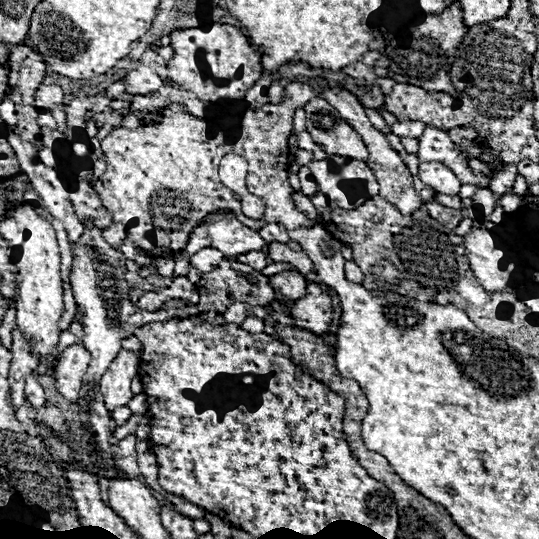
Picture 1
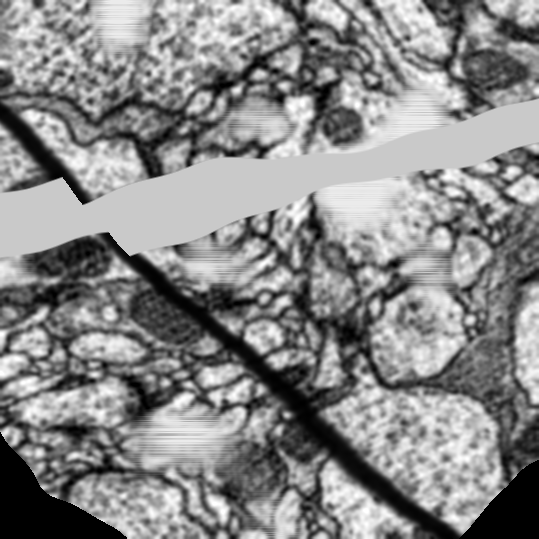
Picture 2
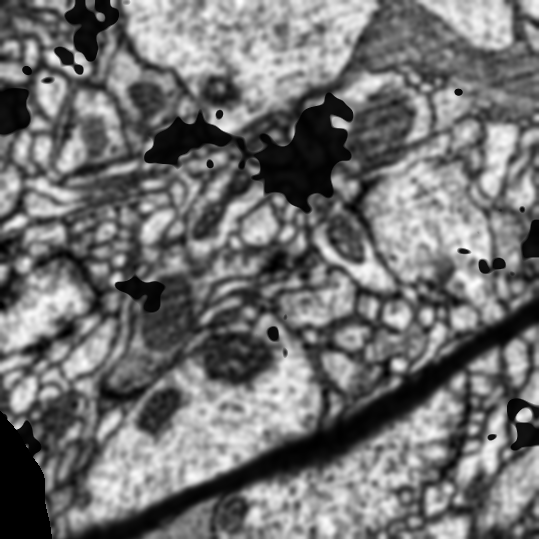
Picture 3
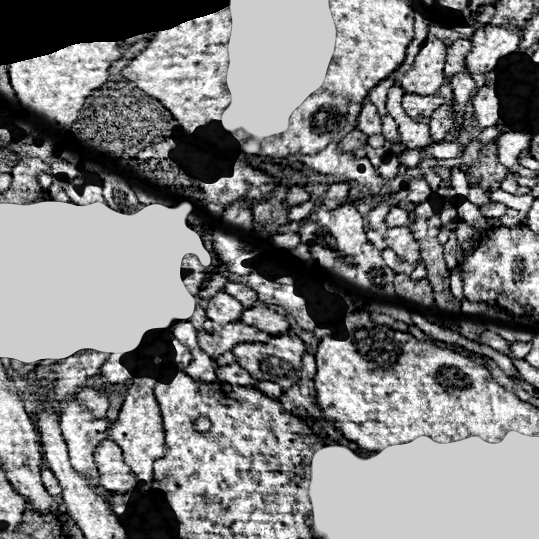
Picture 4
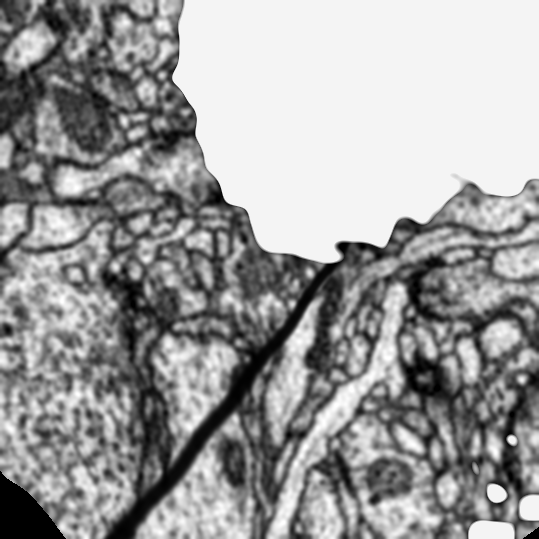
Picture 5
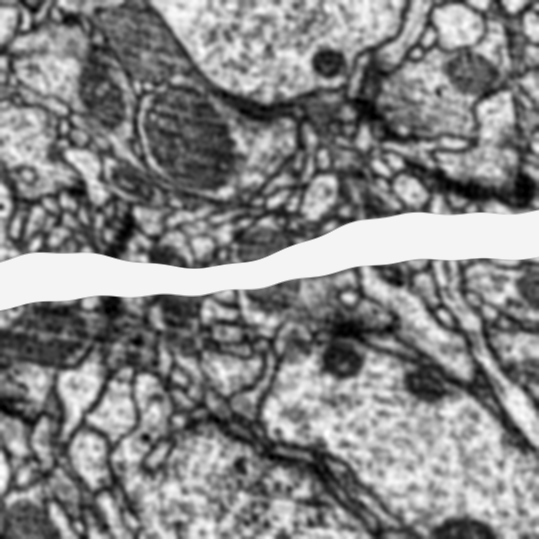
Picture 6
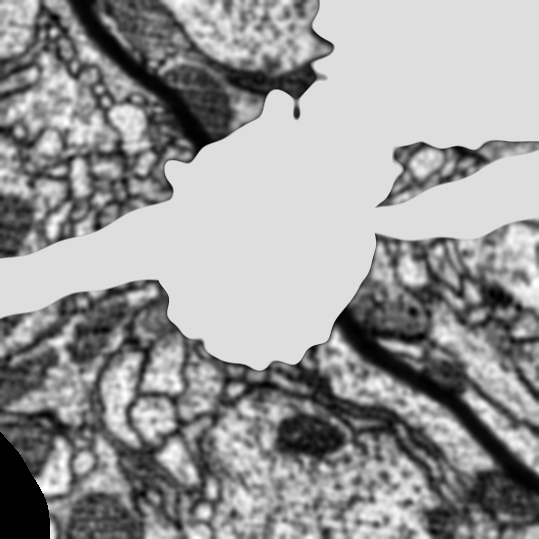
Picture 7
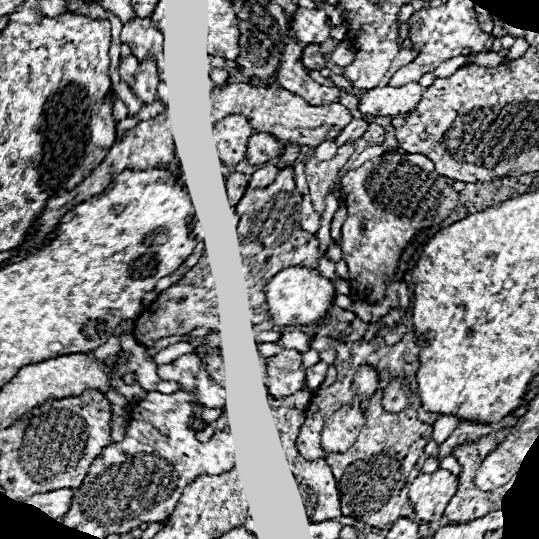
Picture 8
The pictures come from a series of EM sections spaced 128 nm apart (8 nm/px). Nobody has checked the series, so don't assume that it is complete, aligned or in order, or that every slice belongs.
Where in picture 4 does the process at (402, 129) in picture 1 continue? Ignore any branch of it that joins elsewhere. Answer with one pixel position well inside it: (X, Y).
(419, 192)

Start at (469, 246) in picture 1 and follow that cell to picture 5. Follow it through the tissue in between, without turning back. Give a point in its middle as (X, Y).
(319, 512)

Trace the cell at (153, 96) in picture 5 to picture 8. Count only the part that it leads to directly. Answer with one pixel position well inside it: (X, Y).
(311, 27)

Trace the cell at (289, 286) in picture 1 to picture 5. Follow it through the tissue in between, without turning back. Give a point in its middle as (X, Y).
(203, 268)

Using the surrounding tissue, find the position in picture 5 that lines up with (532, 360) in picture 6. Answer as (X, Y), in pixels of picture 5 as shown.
(315, 523)

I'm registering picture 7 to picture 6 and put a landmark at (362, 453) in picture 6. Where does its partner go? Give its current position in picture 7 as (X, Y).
(425, 416)

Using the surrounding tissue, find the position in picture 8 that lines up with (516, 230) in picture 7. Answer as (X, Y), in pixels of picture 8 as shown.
(185, 448)

